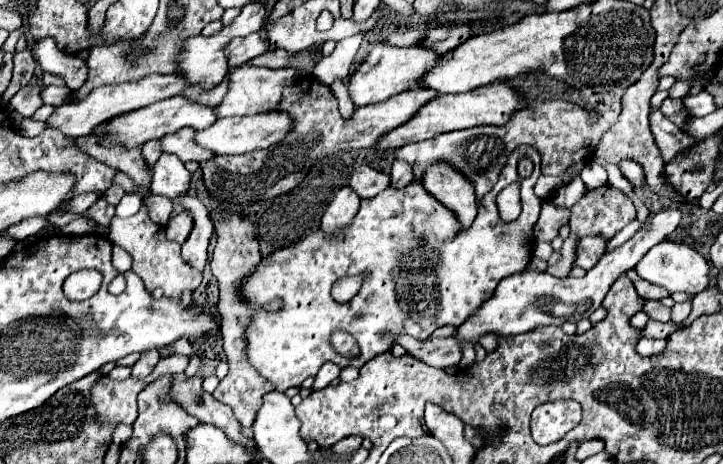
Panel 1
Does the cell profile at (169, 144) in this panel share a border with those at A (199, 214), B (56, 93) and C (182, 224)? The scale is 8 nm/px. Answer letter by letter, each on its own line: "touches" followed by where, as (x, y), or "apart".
A: apart
B: apart
C: apart

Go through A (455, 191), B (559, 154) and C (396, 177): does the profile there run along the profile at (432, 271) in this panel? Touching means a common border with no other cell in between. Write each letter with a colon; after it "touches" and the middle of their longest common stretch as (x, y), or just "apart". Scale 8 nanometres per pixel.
A: touches (450, 209)
B: touches (506, 162)
C: touches (400, 189)

